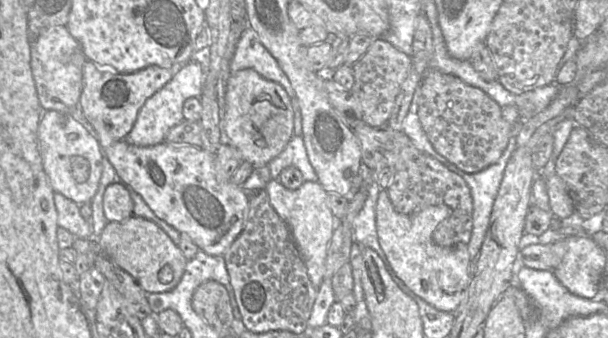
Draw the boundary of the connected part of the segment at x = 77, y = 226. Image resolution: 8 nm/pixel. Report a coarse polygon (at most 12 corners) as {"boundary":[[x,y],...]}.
{"boundary":[[54,193],[57,224],[75,238],[91,238],[80,205]]}

